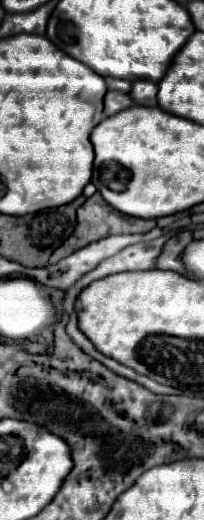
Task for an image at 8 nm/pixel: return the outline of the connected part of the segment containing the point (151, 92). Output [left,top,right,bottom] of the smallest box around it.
[131,81,157,107]

